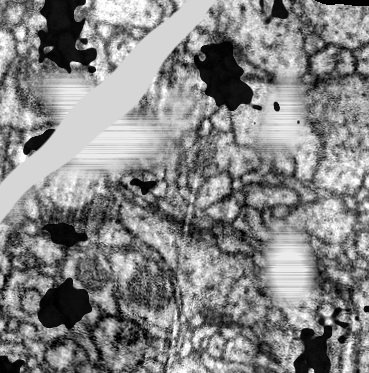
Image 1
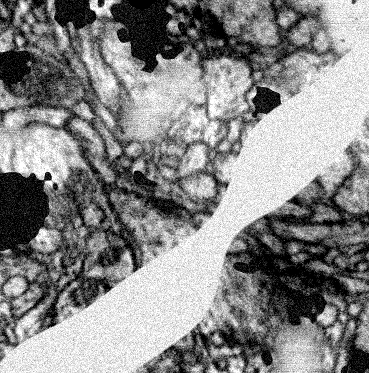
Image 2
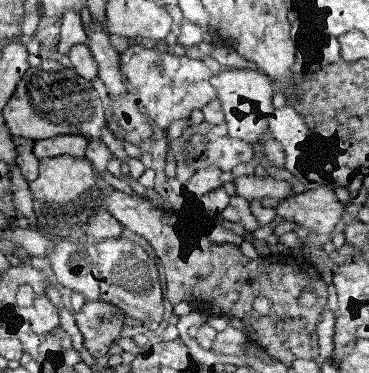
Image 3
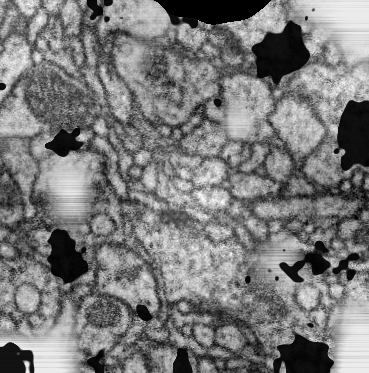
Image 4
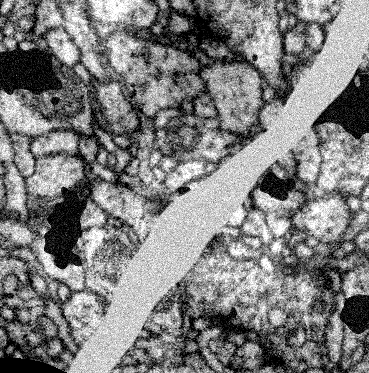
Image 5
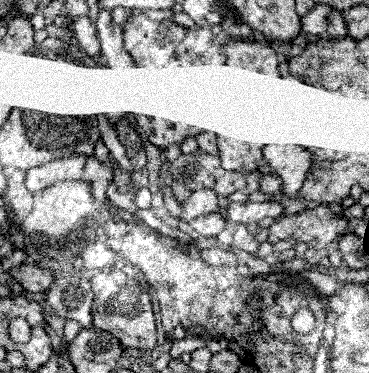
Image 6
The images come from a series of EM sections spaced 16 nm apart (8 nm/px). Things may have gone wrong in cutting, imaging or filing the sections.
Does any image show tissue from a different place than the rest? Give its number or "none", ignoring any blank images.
none

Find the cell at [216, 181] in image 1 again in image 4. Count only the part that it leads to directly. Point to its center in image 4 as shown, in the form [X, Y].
[212, 173]

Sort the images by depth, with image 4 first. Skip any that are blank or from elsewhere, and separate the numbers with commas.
4, 2, 6, 1, 3, 5

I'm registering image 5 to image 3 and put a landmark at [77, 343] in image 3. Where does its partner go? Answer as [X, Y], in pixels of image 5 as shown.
[63, 332]

